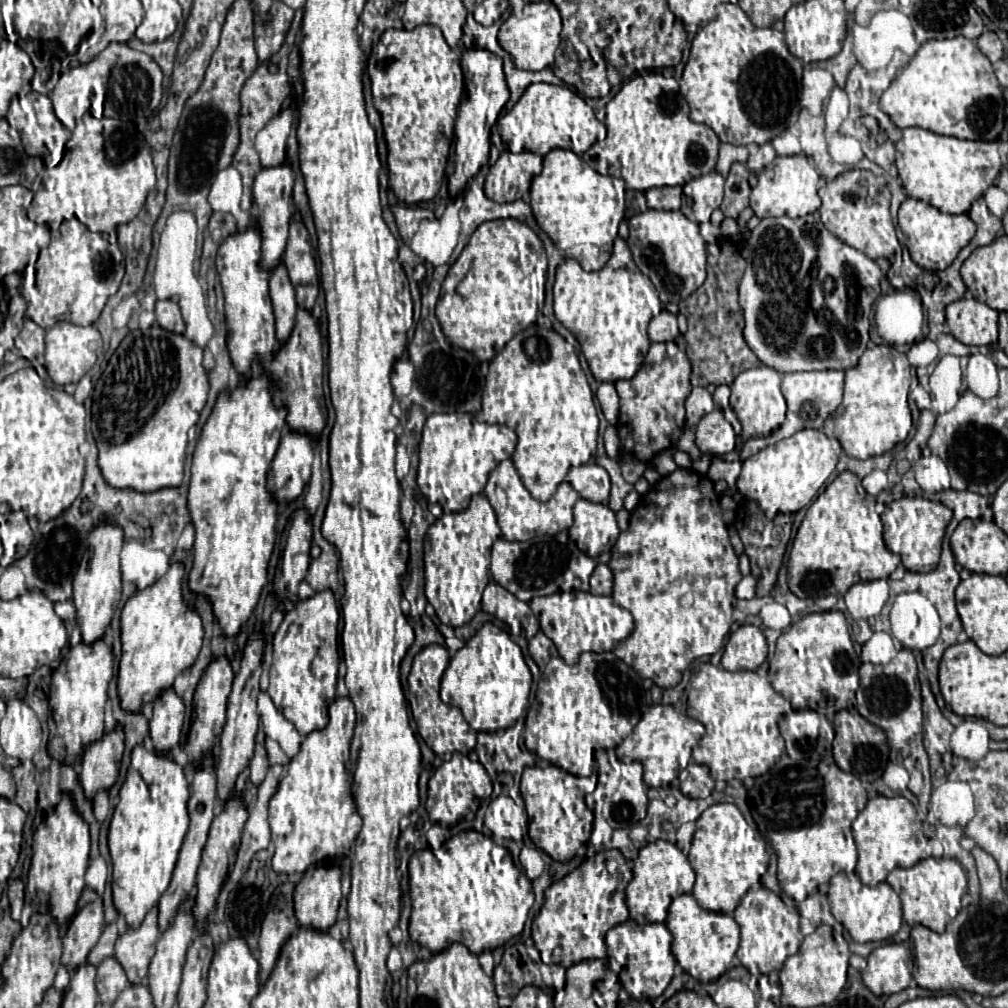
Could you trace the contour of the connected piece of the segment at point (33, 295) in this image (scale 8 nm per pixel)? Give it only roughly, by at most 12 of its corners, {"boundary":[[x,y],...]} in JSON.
{"boundary":[[64,221],[22,273],[44,329],[92,325],[124,277],[116,239]]}

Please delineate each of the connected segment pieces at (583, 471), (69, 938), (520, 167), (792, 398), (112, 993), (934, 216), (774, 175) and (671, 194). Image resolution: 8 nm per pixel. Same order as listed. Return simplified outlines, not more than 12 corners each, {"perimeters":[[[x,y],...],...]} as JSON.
{"perimeters":[[[594,461],[566,481],[592,503],[608,501],[610,477]],[[86,887],[68,921],[62,963],[76,969],[104,929],[102,897]],[[502,151],[486,175],[496,203],[526,199],[542,157]],[[842,371],[782,377],[786,421],[742,451],[760,451],[806,427],[822,429],[842,403]],[[116,957],[98,965],[96,989],[102,1005],[112,1005],[128,977]],[[906,199],[898,225],[912,261],[952,265],[976,235],[967,213]],[[806,155],[776,157],[758,173],[760,219],[820,209],[820,175]],[[682,187],[646,191],[650,209],[680,209]]]}

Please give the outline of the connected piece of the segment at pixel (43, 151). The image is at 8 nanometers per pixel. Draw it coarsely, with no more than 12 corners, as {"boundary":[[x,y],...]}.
{"boundary":[[16,97],[6,119],[28,155],[62,161],[70,131],[50,99]]}

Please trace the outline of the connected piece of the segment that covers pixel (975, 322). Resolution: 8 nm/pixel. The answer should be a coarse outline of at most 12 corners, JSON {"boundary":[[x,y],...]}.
{"boundary":[[974,297],[945,309],[945,333],[964,345],[998,341],[998,311]]}

